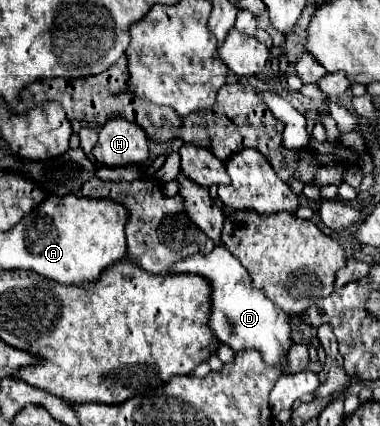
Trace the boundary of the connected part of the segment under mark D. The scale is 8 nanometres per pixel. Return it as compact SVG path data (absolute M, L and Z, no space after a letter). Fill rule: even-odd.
M216 245L208 255L198 251L184 259L174 261L170 265L172 273L194 273L204 277L210 283L210 319L208 327L218 337L218 341L226 343L234 351L238 349L258 349L268 365L280 363L284 359L286 349L290 347L290 319L278 305L274 305L262 291L250 285L250 275L240 265L236 257L222 245Z

